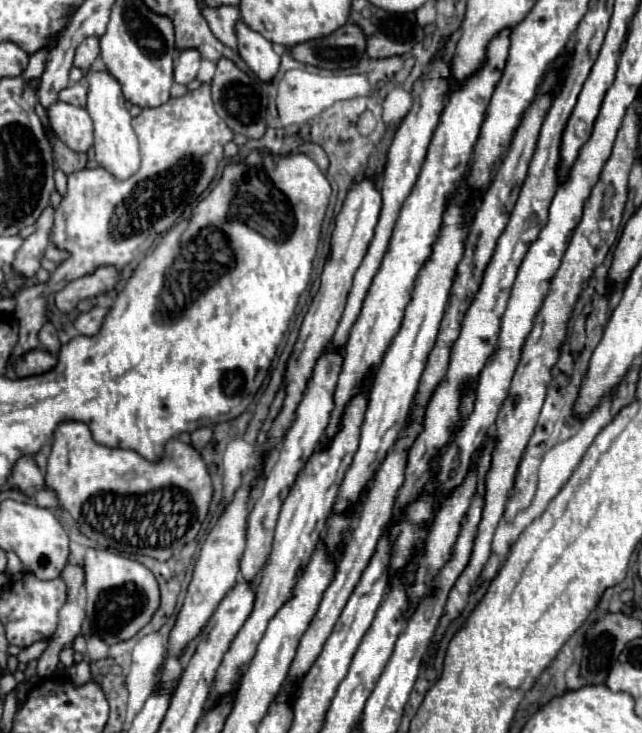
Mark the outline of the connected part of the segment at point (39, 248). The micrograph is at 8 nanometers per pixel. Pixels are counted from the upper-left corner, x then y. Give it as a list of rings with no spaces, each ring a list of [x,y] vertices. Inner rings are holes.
[[[46,208],[42,212],[42,216],[36,222],[36,232],[22,242],[22,246],[14,258],[14,274],[32,278],[36,274],[36,270],[40,268],[40,260],[42,260],[46,244],[48,244],[48,232],[52,228],[54,214],[53,208]]]

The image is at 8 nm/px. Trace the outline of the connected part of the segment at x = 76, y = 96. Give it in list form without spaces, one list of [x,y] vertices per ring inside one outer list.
[[[80,80],[74,86],[68,86],[68,88],[60,90],[58,100],[68,102],[68,104],[76,104],[76,106],[84,106],[86,104],[86,82]]]

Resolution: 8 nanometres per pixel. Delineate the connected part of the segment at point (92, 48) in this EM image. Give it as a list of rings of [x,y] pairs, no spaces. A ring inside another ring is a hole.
[[[90,36],[86,38],[78,48],[76,48],[76,56],[74,56],[74,66],[78,66],[82,72],[88,72],[92,62],[98,58],[100,54],[100,46],[98,46],[98,38]]]

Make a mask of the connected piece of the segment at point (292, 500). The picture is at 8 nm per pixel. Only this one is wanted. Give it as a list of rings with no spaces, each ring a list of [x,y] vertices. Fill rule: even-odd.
[[[366,384],[364,390],[354,394],[354,398],[350,398],[350,402],[346,404],[346,410],[342,414],[342,430],[338,430],[338,434],[334,434],[334,438],[330,438],[330,442],[326,442],[326,446],[320,446],[310,454],[310,458],[306,460],[306,466],[300,470],[294,486],[290,488],[290,494],[288,494],[286,502],[282,504],[280,518],[276,524],[272,552],[268,556],[268,562],[262,568],[262,578],[256,588],[254,610],[252,610],[250,618],[246,620],[246,624],[240,628],[238,636],[234,638],[230,650],[226,652],[226,656],[218,668],[214,690],[212,690],[212,702],[236,686],[236,682],[242,676],[244,666],[252,660],[256,646],[262,640],[270,618],[292,596],[292,588],[294,588],[302,568],[308,564],[320,534],[326,530],[326,520],[332,512],[336,498],[338,498],[342,478],[344,478],[346,470],[350,468],[350,462],[358,450],[362,418],[366,414],[368,400],[370,400],[370,386]]]

